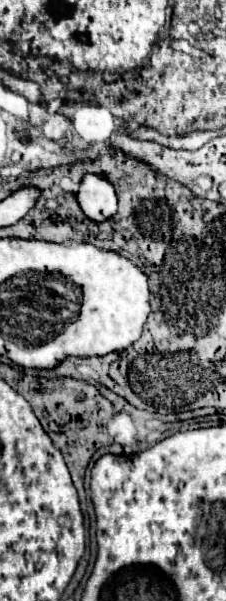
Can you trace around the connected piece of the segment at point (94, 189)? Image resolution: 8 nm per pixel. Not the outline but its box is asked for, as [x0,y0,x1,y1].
[77,175,117,223]

